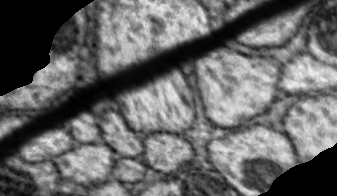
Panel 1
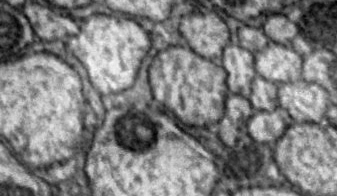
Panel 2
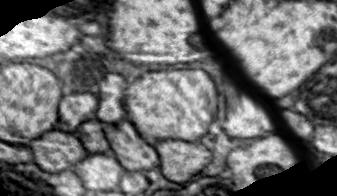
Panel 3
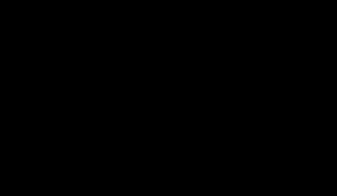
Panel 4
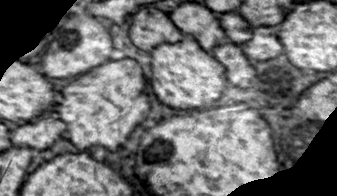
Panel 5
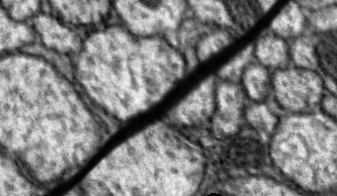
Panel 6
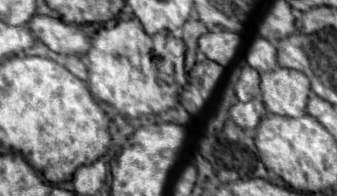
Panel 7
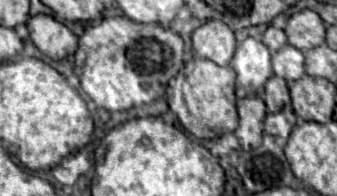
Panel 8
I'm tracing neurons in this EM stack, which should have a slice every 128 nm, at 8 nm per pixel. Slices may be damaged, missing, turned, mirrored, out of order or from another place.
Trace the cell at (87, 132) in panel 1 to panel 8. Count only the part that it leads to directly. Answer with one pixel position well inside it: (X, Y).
(276, 96)

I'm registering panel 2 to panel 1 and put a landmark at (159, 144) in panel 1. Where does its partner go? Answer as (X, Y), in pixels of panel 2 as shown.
(207, 44)

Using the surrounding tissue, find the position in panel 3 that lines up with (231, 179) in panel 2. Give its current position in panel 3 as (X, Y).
(94, 45)

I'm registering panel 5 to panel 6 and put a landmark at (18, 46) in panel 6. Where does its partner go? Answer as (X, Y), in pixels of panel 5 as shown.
(26, 172)

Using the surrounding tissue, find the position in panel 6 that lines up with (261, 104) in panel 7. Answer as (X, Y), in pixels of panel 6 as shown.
(277, 104)

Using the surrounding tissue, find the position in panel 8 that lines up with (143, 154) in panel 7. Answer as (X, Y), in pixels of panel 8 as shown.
(123, 146)

